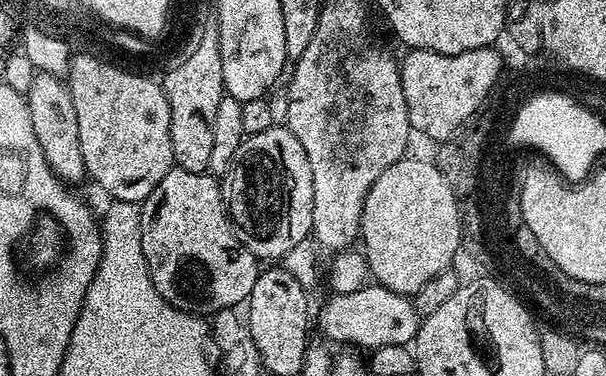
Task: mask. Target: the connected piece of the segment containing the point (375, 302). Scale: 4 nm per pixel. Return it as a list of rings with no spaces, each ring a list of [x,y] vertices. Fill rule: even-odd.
[[[369,282],[364,288],[351,294],[339,292],[330,297],[330,300],[315,312],[316,331],[318,328],[326,336],[326,341],[334,340],[337,344],[345,344],[341,346],[358,344],[359,347],[365,348],[364,350],[372,350],[392,344],[412,345],[417,336],[419,317],[412,299],[408,296],[387,290],[379,283]]]

